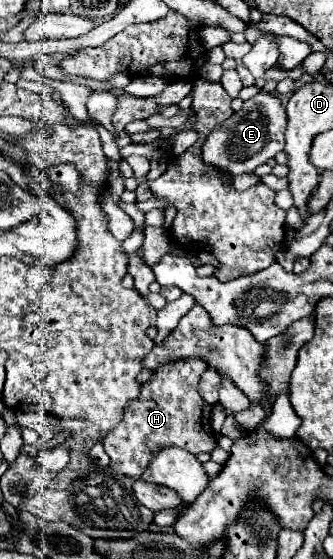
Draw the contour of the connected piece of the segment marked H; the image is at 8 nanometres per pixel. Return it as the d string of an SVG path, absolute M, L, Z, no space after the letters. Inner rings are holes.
M197 358L177 360L157 368L153 378L143 384L139 398L127 404L121 424L103 440L111 468L117 474L139 480L155 452L163 450L163 446L177 446L191 454L211 452L217 446L215 432L211 430L211 406L203 402L197 390L203 370L207 370L207 364Z

